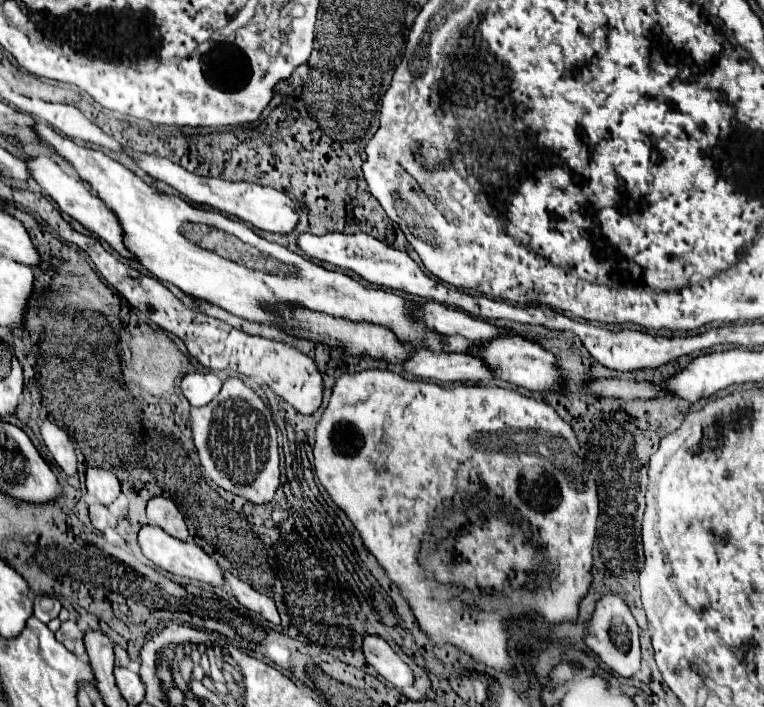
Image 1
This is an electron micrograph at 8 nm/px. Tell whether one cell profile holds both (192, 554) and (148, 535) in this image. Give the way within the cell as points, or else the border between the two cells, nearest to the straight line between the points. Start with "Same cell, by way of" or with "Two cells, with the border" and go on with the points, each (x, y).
Same cell, by way of (171, 545)

